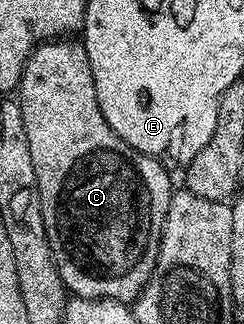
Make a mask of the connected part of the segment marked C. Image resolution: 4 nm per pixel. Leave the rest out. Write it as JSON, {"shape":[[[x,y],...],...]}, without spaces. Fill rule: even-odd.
{"shape":[[[61,38],[50,40],[46,44],[37,44],[35,52],[30,54],[30,58],[26,62],[24,73],[20,79],[18,103],[22,110],[22,122],[26,126],[26,142],[30,142],[30,158],[34,161],[34,178],[38,178],[38,194],[42,202],[42,218],[46,222],[50,250],[65,288],[73,297],[81,296],[87,300],[135,301],[146,286],[148,279],[151,278],[158,258],[162,230],[166,222],[166,214],[170,210],[170,198],[174,191],[172,180],[168,177],[169,169],[154,157],[134,150],[122,138],[118,138],[118,134],[114,134],[114,130],[110,130],[110,122],[106,122],[106,118],[102,118],[102,110],[98,106],[98,98],[94,90],[94,74],[90,70],[90,58],[79,39]]]}

